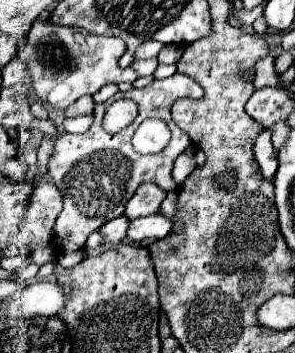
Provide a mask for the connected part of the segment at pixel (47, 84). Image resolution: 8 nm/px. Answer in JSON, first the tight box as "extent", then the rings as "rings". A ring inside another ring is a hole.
{"extent":[19,19,139,109],"rings":[[[35,19],[33,27],[21,43],[19,57],[33,79],[37,97],[55,109],[67,109],[79,97],[93,95],[107,83],[133,83],[139,77],[133,67],[119,67],[119,59],[125,50],[126,44],[119,37],[99,37],[87,29],[61,27],[51,21]]]}

